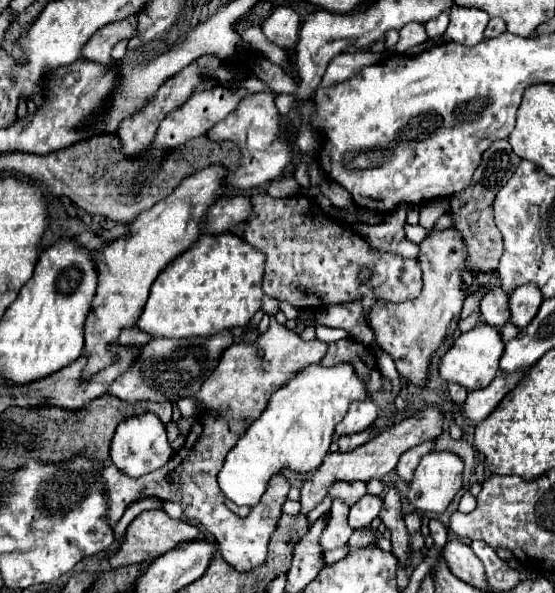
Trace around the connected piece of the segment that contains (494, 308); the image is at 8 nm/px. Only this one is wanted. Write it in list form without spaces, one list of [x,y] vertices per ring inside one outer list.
[[[490,276],[490,284],[494,286],[492,292],[484,294],[482,304],[480,304],[480,312],[482,312],[482,322],[494,326],[494,328],[502,328],[508,318],[510,318],[510,310],[508,310],[508,294],[502,292],[500,282],[496,276]]]

